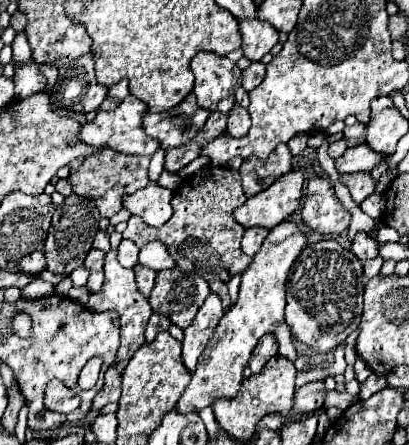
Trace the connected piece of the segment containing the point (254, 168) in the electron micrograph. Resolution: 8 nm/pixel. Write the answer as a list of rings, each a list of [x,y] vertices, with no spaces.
[[[285,143],[277,145],[277,149],[265,161],[259,161],[257,157],[247,157],[239,169],[245,195],[251,197],[265,191],[275,179],[293,169],[291,161],[293,155]]]

